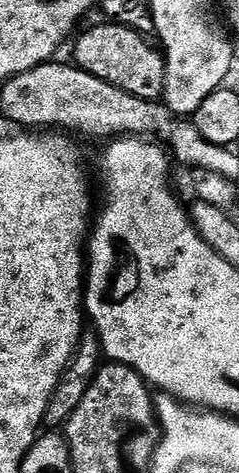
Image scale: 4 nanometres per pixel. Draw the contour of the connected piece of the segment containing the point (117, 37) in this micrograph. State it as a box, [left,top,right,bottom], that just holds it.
[74,23,167,101]

